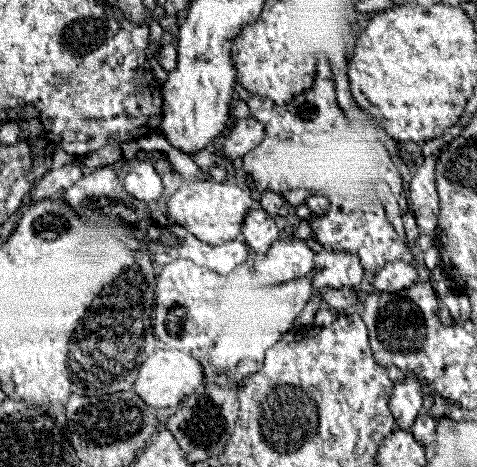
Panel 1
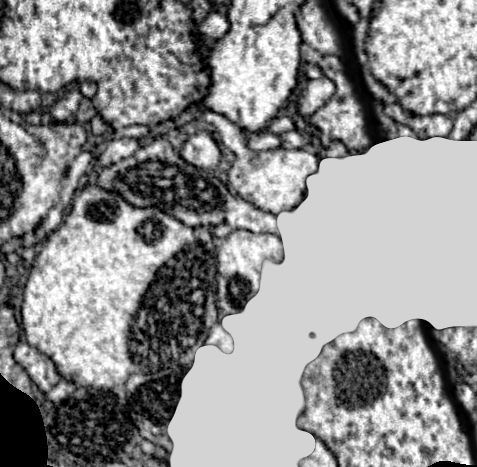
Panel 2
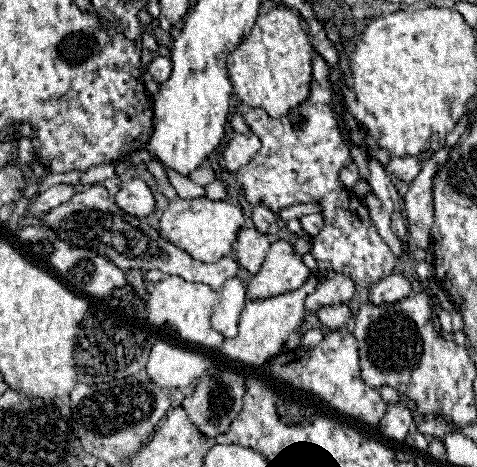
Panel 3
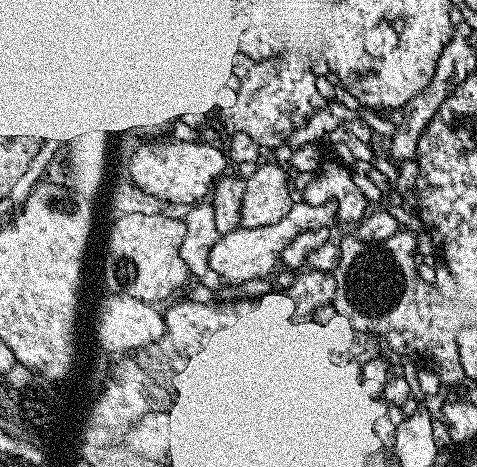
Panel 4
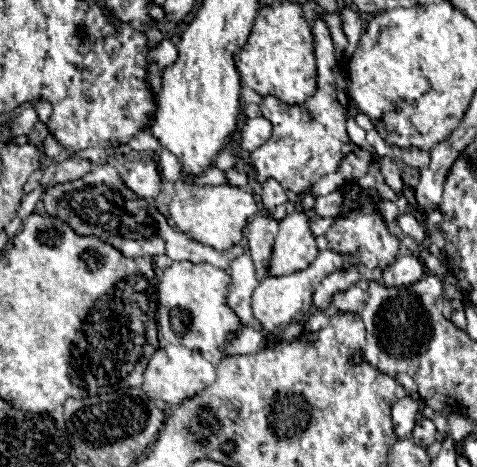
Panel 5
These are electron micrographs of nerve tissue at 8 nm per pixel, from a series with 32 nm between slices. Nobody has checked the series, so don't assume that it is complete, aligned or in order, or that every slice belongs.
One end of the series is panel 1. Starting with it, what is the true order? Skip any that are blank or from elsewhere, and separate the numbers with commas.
1, 3, 2, 5, 4

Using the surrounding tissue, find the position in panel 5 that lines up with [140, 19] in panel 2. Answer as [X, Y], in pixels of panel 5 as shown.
[96, 43]

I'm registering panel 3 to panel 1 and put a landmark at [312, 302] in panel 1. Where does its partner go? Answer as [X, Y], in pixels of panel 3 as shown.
[303, 319]

